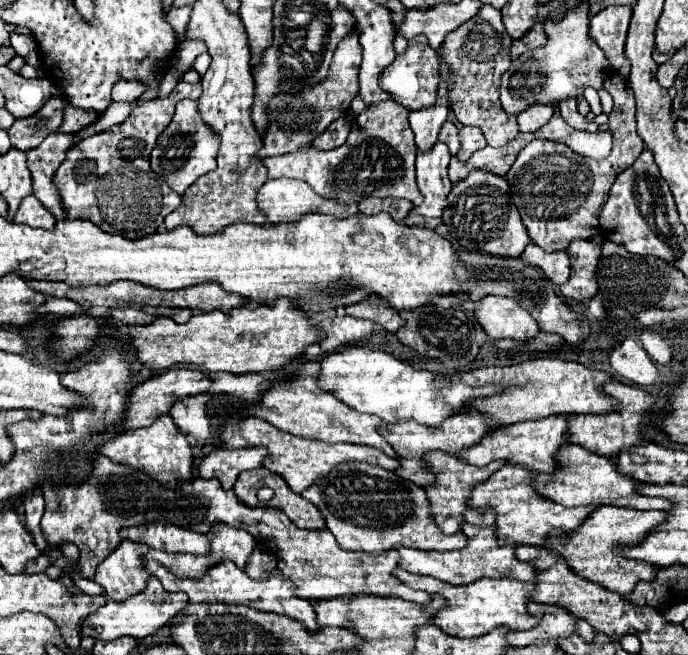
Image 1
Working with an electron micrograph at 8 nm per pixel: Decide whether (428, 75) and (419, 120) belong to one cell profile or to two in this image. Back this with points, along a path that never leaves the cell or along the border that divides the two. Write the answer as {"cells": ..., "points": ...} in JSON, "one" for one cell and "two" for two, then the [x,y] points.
{"cells":"two","points":[[410,112],[426,109],[427,107],[432,107],[436,103],[438,90],[441,84],[441,61]]}

